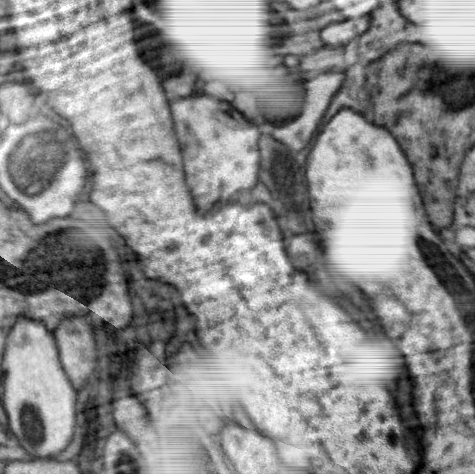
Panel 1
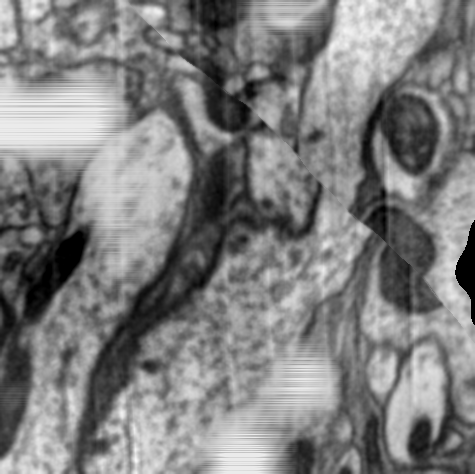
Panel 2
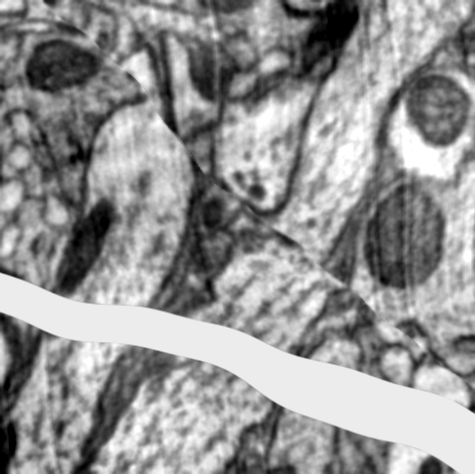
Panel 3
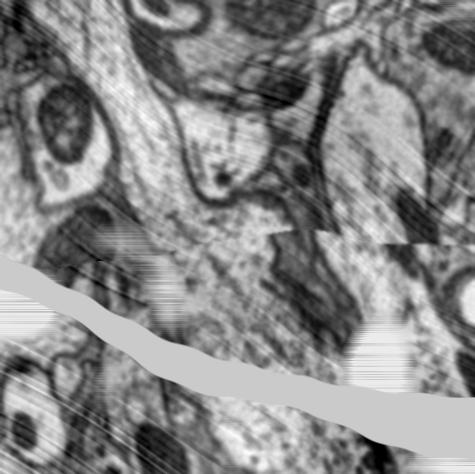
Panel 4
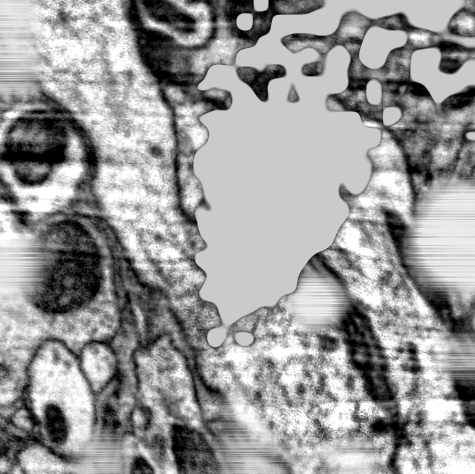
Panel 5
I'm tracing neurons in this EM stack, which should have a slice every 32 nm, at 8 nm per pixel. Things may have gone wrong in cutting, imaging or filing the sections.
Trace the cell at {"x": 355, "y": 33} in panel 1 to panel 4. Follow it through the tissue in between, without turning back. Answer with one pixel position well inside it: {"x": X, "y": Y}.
{"x": 339, "y": 12}

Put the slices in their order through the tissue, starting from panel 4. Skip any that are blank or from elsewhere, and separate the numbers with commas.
4, 3, 5, 2, 1

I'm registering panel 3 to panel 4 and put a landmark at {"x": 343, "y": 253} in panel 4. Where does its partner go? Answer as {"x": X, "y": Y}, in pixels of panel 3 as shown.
{"x": 142, "y": 274}

